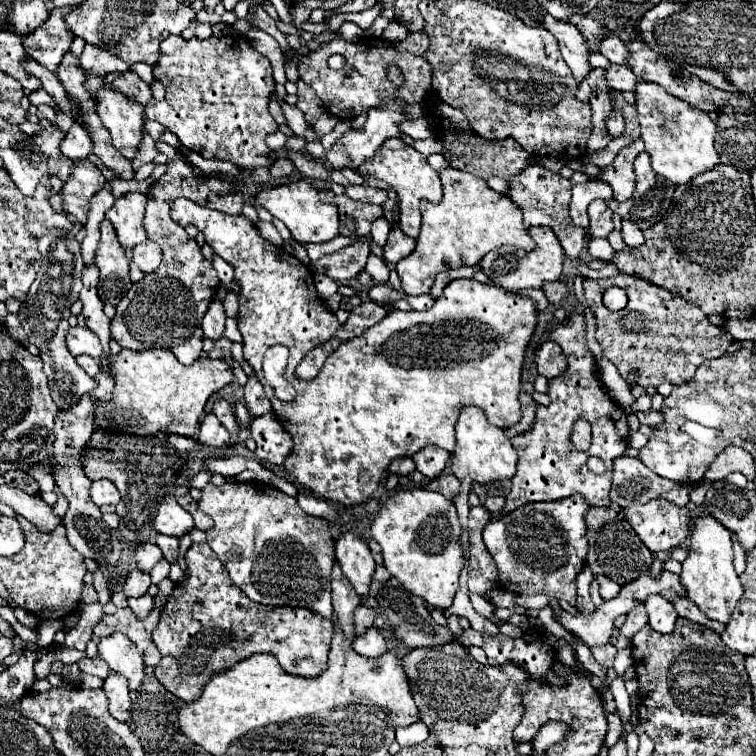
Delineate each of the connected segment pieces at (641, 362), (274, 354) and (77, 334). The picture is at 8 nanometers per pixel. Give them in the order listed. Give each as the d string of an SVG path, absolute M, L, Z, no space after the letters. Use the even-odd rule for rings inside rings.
M620 274L620 280L584 280L584 294L598 320L596 338L606 358L610 358L628 384L658 388L662 382L670 382L672 386L680 386L694 376L704 360L720 358L734 342L732 334L722 326L710 324L706 314L694 302L628 274ZM610 286L626 290L626 308L612 312L602 304L602 294ZM630 374L636 378L628 380Z
M276 344L266 350L266 356L264 356L264 378L272 386L274 396L278 396L280 400L294 400L294 396L296 396L296 392L292 390L292 386L284 378L287 362L288 348L286 346Z
M80 326L68 330L66 346L72 356L88 354L92 358L98 358L98 354L102 354L102 346L98 346L98 338L94 338L94 334L90 334L90 330L80 328Z

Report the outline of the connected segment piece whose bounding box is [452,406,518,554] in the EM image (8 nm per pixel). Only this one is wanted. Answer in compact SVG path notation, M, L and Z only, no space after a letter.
M468 406L458 422L456 422L456 448L452 452L452 474L460 480L460 488L454 499L454 504L458 513L460 522L464 526L464 534L462 534L462 546L464 552L468 554L468 534L466 534L466 526L468 526L468 516L470 507L468 505L468 495L470 493L470 484L472 482L480 482L480 484L488 484L492 480L504 480L504 478L512 478L516 474L516 462L518 462L518 454L512 448L510 440L506 438L504 430L500 430L498 426L490 424L486 414L476 408L476 406Z

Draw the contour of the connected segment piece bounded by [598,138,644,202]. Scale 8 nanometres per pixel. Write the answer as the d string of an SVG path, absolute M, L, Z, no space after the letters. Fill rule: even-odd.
M638 138L632 144L624 146L610 166L604 166L598 174L600 180L608 182L614 188L614 200L626 202L634 192L634 158L644 152L644 142Z

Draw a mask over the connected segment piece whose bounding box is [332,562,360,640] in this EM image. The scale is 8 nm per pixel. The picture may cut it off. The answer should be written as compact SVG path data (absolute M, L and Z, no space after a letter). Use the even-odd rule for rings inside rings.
M338 562L332 568L332 606L340 616L342 630L346 638L354 638L354 610L360 606L360 596L350 586L350 582L344 578Z

